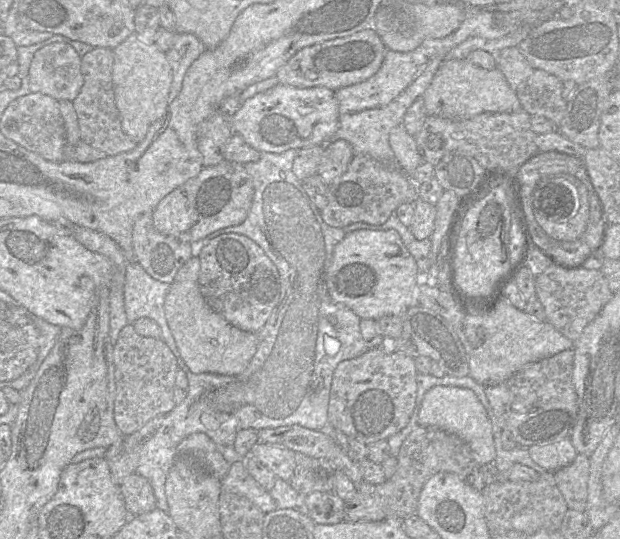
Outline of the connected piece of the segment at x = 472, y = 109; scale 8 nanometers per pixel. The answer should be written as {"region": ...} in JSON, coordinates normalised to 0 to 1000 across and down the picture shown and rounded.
{"region":[[[752,108],[716,111],[682,180],[689,213],[727,223],[748,223],[782,208],[824,210],[840,202],[832,167],[823,161],[813,137],[802,124],[790,130],[781,128],[756,115]]]}

